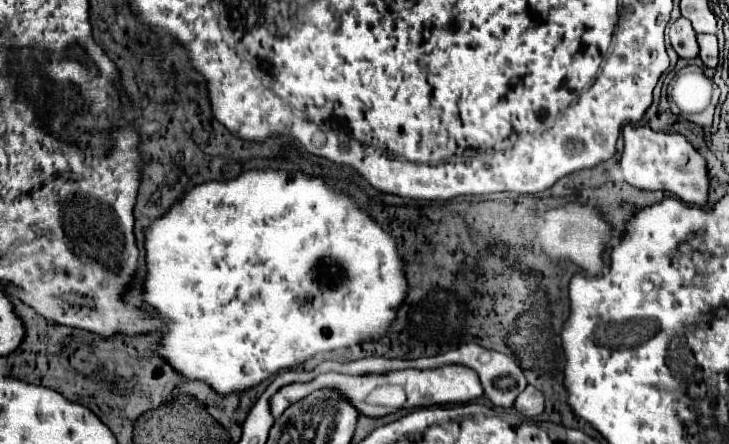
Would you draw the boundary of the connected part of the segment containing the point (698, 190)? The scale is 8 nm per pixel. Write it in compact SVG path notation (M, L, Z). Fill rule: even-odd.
M648 125L624 127L624 153L620 159L624 181L642 191L668 191L680 201L706 207L708 205L708 167L706 159L680 133L652 131Z

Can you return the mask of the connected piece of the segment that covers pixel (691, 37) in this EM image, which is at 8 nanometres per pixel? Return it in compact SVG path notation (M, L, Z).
M680 17L670 25L670 45L678 53L678 57L684 59L694 59L698 55L698 43L696 43L696 33L690 25L688 19Z

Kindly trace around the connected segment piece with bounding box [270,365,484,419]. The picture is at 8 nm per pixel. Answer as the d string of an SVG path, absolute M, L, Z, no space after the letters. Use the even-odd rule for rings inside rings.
M444 365L438 369L406 369L406 371L390 371L390 373L368 373L368 375L344 375L344 373L322 373L308 383L290 383L282 387L270 399L270 411L274 419L284 413L292 403L304 399L314 389L336 387L350 403L366 417L382 417L396 409L414 409L414 407L432 407L432 405L454 405L454 403L470 403L482 397L480 379L470 367L464 365Z

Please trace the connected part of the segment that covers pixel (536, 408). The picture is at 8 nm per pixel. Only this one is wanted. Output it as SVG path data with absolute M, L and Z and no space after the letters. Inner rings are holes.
M528 385L516 399L514 409L526 417L538 417L544 411L544 397L542 393L538 393L538 389L534 389L532 385Z

